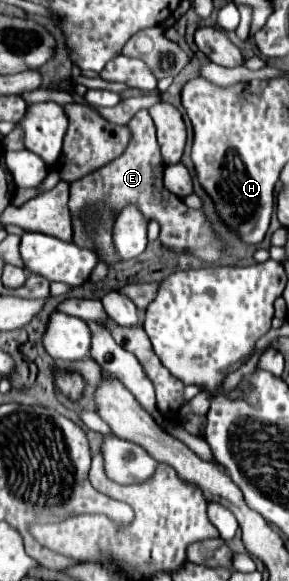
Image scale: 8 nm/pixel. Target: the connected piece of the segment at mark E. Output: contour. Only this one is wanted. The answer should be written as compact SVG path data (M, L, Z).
M141 109L129 123L127 123L129 131L131 131L131 141L127 145L127 149L123 151L123 155L119 155L117 159L113 159L111 163L107 163L105 167L101 167L99 171L93 171L89 175L85 175L83 179L77 179L75 183L71 183L71 199L69 199L69 209L71 209L71 217L73 217L73 241L79 247L87 247L93 249L93 243L87 235L87 227L83 223L83 207L93 205L95 201L103 199L107 207L112 211L120 213L129 203L135 203L141 213L151 221L159 221L161 225L161 243L167 245L173 251L191 251L195 253L199 259L203 261L217 261L221 259L221 249L217 243L215 233L211 231L209 221L205 219L201 209L187 209L183 205L183 201L179 197L175 197L173 193L169 193L163 187L161 175L163 175L163 161L159 155L159 145L157 145L157 137L155 137L155 125L153 119L149 117L147 109Z

